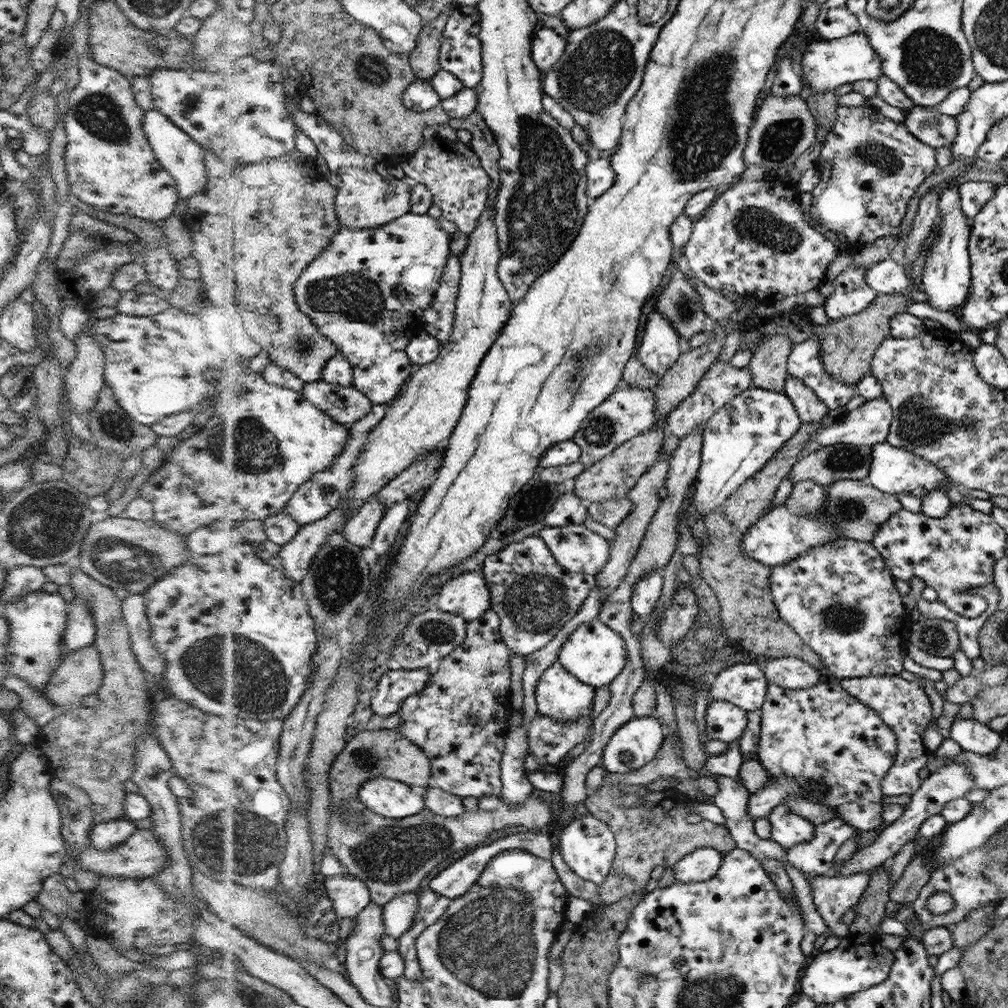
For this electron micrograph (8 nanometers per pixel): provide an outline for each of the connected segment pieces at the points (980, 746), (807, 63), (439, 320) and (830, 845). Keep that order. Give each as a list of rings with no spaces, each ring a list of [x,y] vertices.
[[[958,718],[950,726],[950,739],[954,740],[967,752],[992,756],[996,754],[998,746],[1002,744],[1001,734],[998,734],[988,725],[980,724],[973,718]]]
[[[862,30],[848,37],[836,40],[811,42],[801,57],[801,76],[803,86],[810,86],[813,92],[835,90],[843,84],[851,84],[857,80],[873,80],[883,76],[881,58],[868,42]]]
[[[452,254],[435,302],[425,312],[426,331],[436,335],[436,338],[439,338],[444,346],[452,340],[455,331],[462,281],[463,260],[460,256]]]
[[[839,817],[831,819],[816,827],[811,841],[800,843],[800,845],[784,850],[784,852],[786,852],[786,861],[792,864],[794,868],[798,868],[800,871],[804,872],[804,874],[827,874],[829,870],[833,868],[832,861],[835,858],[837,851],[842,844],[847,840],[850,840],[855,833],[856,828],[851,824],[844,822]]]

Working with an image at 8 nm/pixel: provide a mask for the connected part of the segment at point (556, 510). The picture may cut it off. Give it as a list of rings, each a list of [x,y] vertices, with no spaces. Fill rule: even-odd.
[[[566,492],[557,498],[553,510],[545,518],[546,527],[563,527],[583,524],[587,517],[587,503],[574,492]]]

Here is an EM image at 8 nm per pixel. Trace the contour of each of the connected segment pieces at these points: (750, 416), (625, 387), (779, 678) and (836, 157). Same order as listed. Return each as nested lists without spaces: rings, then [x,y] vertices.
[[[765,388],[750,389],[740,393],[724,405],[703,430],[701,463],[691,496],[690,510],[685,522],[694,525],[712,511],[722,507],[738,489],[762,470],[767,462],[802,428],[802,419],[791,398],[783,391]]]
[[[622,382],[621,387],[582,422],[579,432],[572,438],[582,450],[579,460],[591,465],[610,456],[631,438],[646,434],[656,424],[656,420],[657,398],[654,389],[641,389]]]
[[[782,657],[771,658],[767,663],[762,662],[767,681],[779,687],[788,687],[792,690],[810,688],[825,680],[816,667],[804,662],[801,658]]]
[[[838,104],[837,119],[826,135],[816,166],[820,174],[816,188],[811,192],[811,213],[826,229],[844,236],[848,250],[858,253],[869,243],[892,235],[892,230],[900,226],[908,202],[918,186],[936,172],[936,165],[936,148],[917,139],[903,122],[886,118],[869,104],[856,107]]]

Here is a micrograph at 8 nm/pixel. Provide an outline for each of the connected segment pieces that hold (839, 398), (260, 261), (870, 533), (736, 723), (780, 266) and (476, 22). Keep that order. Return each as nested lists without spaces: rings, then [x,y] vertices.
[[[799,342],[793,345],[786,362],[788,375],[811,388],[829,409],[845,406],[854,398],[854,388],[828,376],[820,362],[820,352],[820,346],[811,343]]]
[[[296,150],[292,156],[288,157],[280,157],[256,164],[241,163],[241,167],[237,173],[238,178],[242,182],[241,194],[236,197],[235,206],[229,213],[231,218],[231,243],[236,249],[235,264],[239,299],[235,317],[239,318],[240,322],[245,324],[244,336],[258,341],[263,347],[263,350],[269,352],[274,364],[278,364],[280,368],[294,372],[298,378],[302,378],[302,380],[307,383],[324,381],[324,370],[327,369],[328,362],[332,361],[332,358],[340,353],[339,346],[319,330],[319,326],[316,326],[314,318],[300,309],[299,298],[296,295],[296,284],[298,284],[300,278],[302,278],[303,274],[327,252],[328,248],[331,248],[332,242],[335,241],[336,234],[340,234],[340,231],[343,229],[341,226],[339,209],[336,206],[340,188],[325,181],[324,178],[320,176],[320,172],[318,172],[314,164],[314,158],[304,156],[304,154],[298,150]]]
[[[844,479],[827,486],[828,515],[840,523],[844,539],[872,542],[875,534],[892,516],[903,510],[898,497],[885,493],[863,479]]]
[[[721,699],[710,700],[706,710],[706,735],[728,744],[740,740],[748,726],[748,711]]]
[[[780,172],[769,173],[768,178],[760,181],[732,183],[722,194],[717,195],[707,210],[695,220],[692,237],[684,246],[683,263],[692,270],[696,278],[716,293],[736,292],[758,302],[766,301],[770,304],[782,300],[783,297],[816,291],[824,280],[830,262],[836,258],[836,246],[820,232],[816,232],[808,220],[804,220],[796,198],[797,184],[784,181]]]
[[[476,3],[472,6],[458,5],[449,18],[443,37],[441,63],[444,69],[460,77],[468,88],[474,88],[483,78],[483,47],[479,38],[481,30],[481,13]]]

